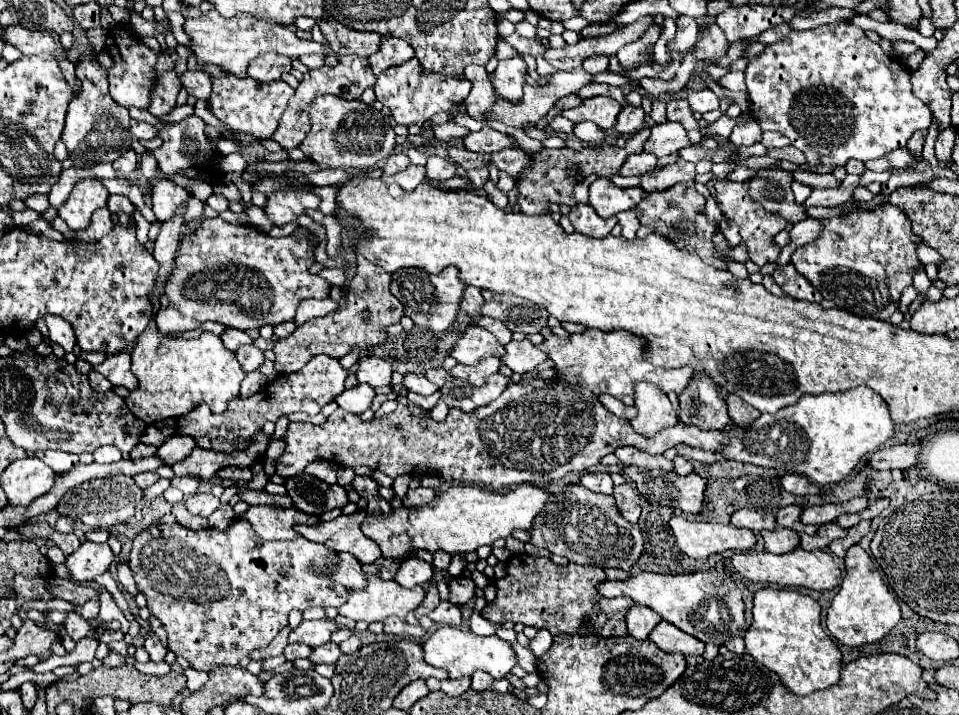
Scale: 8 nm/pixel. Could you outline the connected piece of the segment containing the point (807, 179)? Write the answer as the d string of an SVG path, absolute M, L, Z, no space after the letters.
M796 169L792 171L794 179L804 183L804 185L810 185L810 187L816 187L816 189L834 189L840 185L840 181L834 179L834 175L818 175L818 173L812 173L812 171L804 171L804 169Z

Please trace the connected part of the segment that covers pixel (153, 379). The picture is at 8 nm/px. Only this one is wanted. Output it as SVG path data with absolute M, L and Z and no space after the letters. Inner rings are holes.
M148 329L132 347L132 373L138 379L138 387L130 391L124 401L132 415L140 417L146 425L186 415L200 403L210 405L214 413L222 413L228 407L228 401L238 395L240 383L246 377L236 355L224 349L220 337L214 333L202 333L196 339L182 339L158 331L148 335Z

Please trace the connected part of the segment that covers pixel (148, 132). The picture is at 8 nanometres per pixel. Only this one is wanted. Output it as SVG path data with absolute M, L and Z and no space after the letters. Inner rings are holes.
M130 121L130 131L134 137L138 137L140 141L146 141L146 139L154 139L156 137L156 127L148 125L148 123L138 123L138 121Z

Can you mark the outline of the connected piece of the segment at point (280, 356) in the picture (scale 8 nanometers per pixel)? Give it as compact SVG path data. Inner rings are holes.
M354 259L354 261L356 261L356 275L348 283L342 307L338 307L336 311L332 311L330 315L326 315L322 319L312 319L302 325L296 325L294 333L290 333L286 339L278 339L274 343L274 353L276 353L274 367L278 373L300 371L304 367L304 363L308 361L308 357L314 357L320 353L340 359L346 353L350 353L354 345L358 345L360 349L380 345L386 341L386 333L382 327L388 327L388 325L394 325L400 321L402 303L388 291L390 275L384 269L368 263L368 259ZM364 309L370 311L368 323L364 323L364 319L362 319Z

